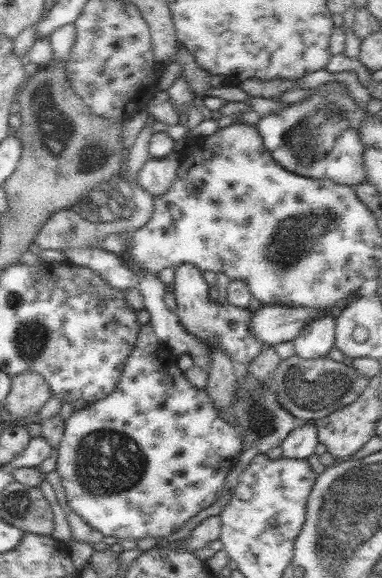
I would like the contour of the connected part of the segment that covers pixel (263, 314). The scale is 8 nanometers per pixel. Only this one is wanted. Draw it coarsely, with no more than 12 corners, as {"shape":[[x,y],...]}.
{"shape":[[349,299],[321,309],[261,305],[251,333],[271,346],[293,341],[303,325],[338,315]]}

